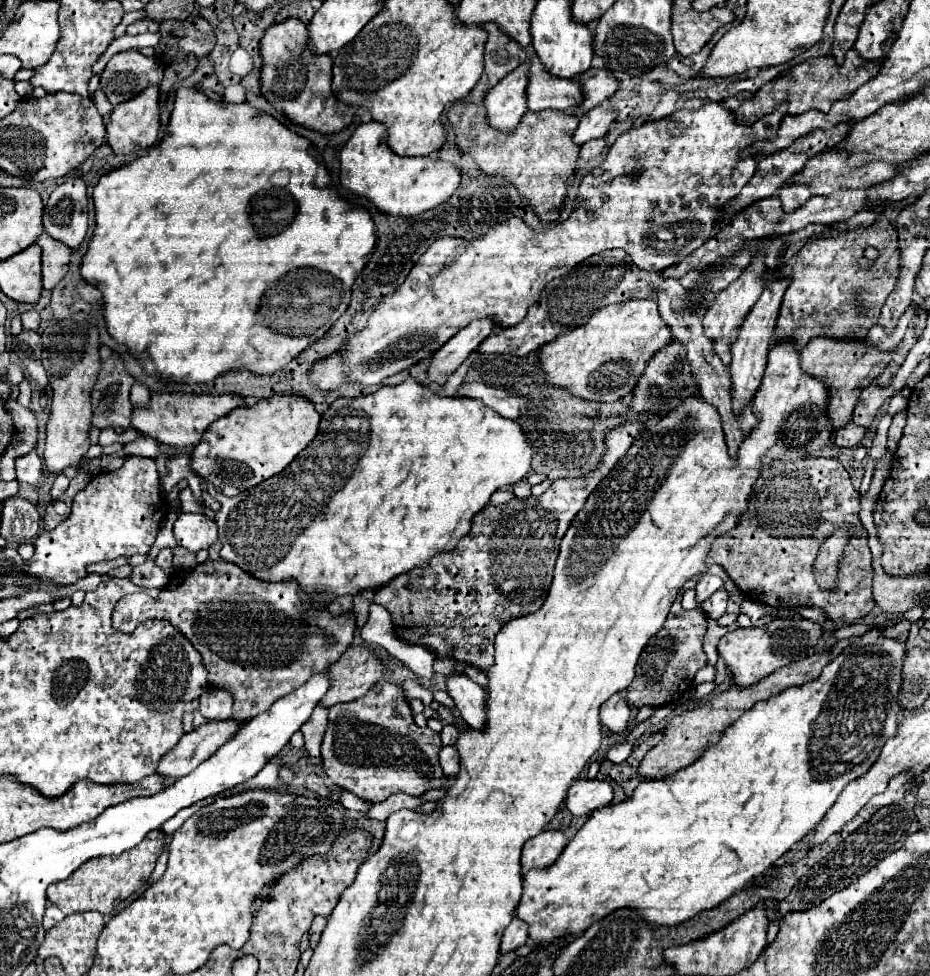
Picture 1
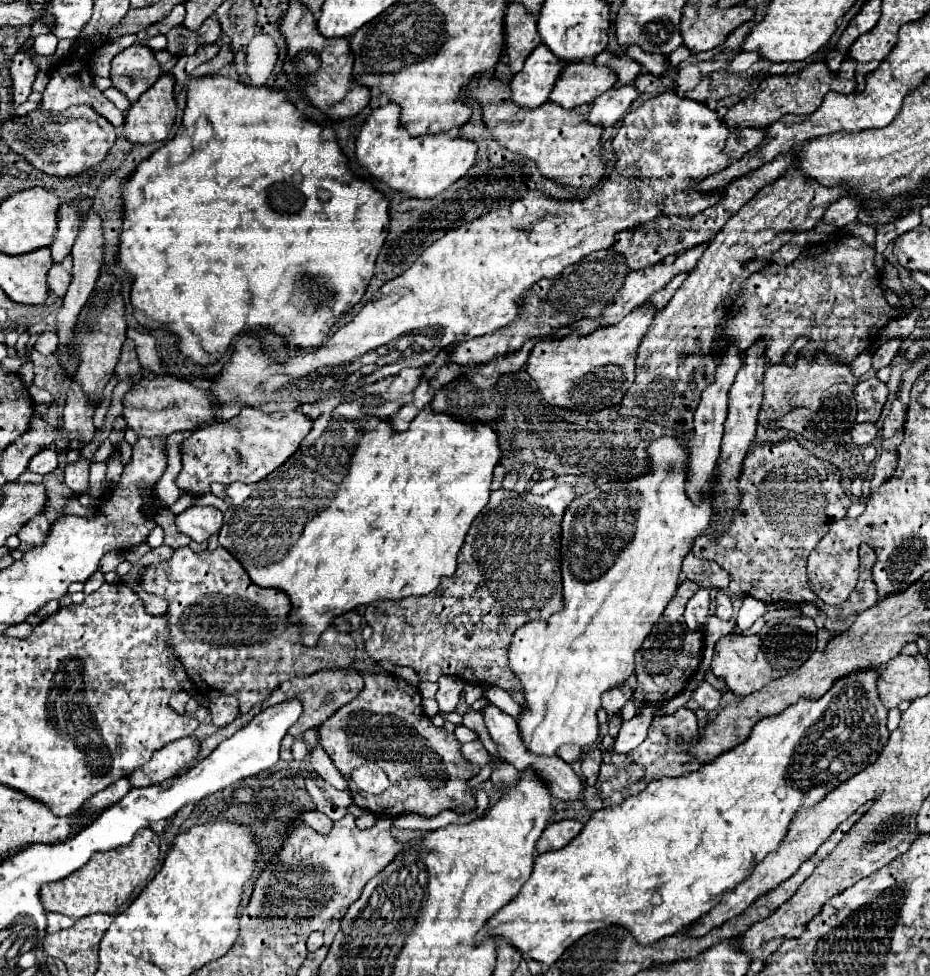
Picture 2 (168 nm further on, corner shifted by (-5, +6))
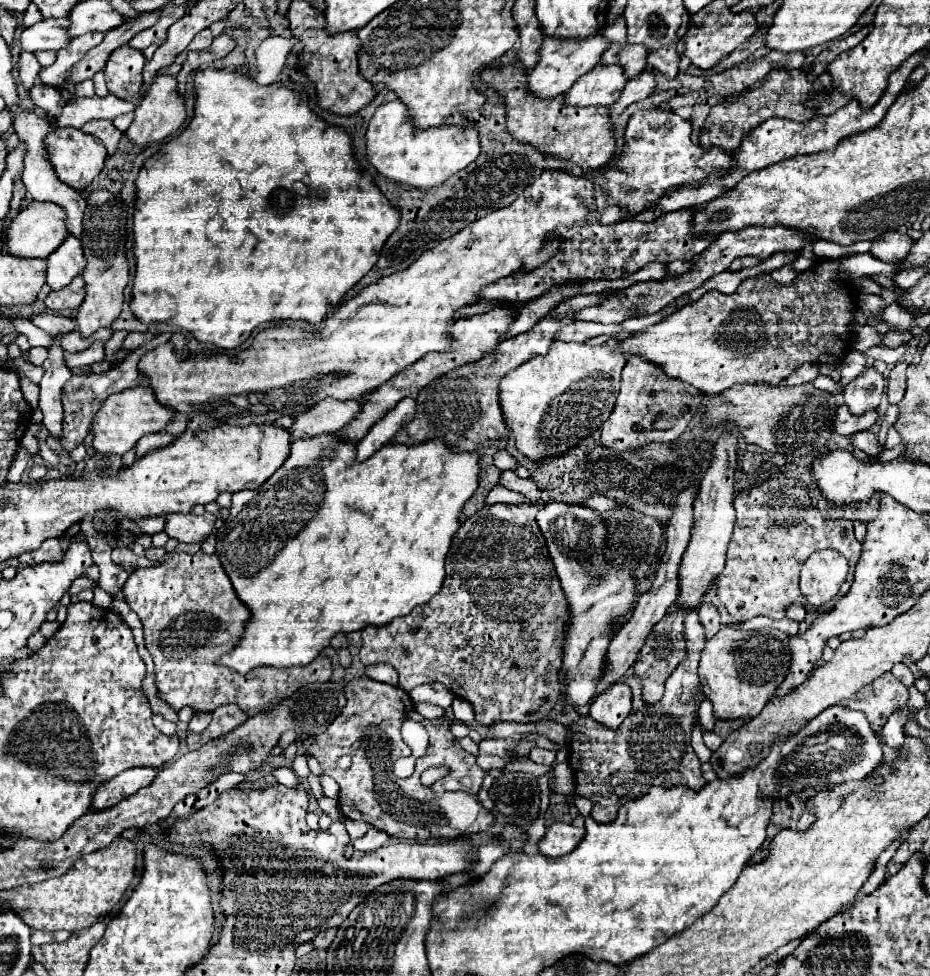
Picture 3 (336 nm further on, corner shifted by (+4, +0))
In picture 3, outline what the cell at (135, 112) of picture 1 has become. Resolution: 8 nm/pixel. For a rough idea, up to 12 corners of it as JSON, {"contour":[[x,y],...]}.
{"contour":[[157,76],[127,136],[149,146],[187,118],[175,76]]}

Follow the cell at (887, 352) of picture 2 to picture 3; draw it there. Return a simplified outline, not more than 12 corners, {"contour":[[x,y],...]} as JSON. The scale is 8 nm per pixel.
{"contour":[[875,370],[853,380],[843,396],[849,412],[877,410],[887,382]]}

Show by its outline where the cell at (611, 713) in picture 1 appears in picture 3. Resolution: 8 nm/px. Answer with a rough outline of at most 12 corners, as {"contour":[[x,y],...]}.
{"contour":[[615,682],[589,716],[605,728],[619,728],[631,710],[631,690]]}

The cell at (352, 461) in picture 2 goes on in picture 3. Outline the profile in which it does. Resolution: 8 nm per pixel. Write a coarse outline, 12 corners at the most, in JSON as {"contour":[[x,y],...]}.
{"contour":[[293,442],[233,494],[251,612],[217,664],[307,666],[429,602],[477,454]]}

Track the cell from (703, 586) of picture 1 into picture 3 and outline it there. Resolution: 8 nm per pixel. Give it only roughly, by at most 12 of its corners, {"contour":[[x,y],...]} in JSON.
{"contour":[[705,632],[687,656],[657,704],[619,730],[581,716],[569,742],[575,794],[599,824],[653,786],[707,784],[691,748],[705,698]]}

